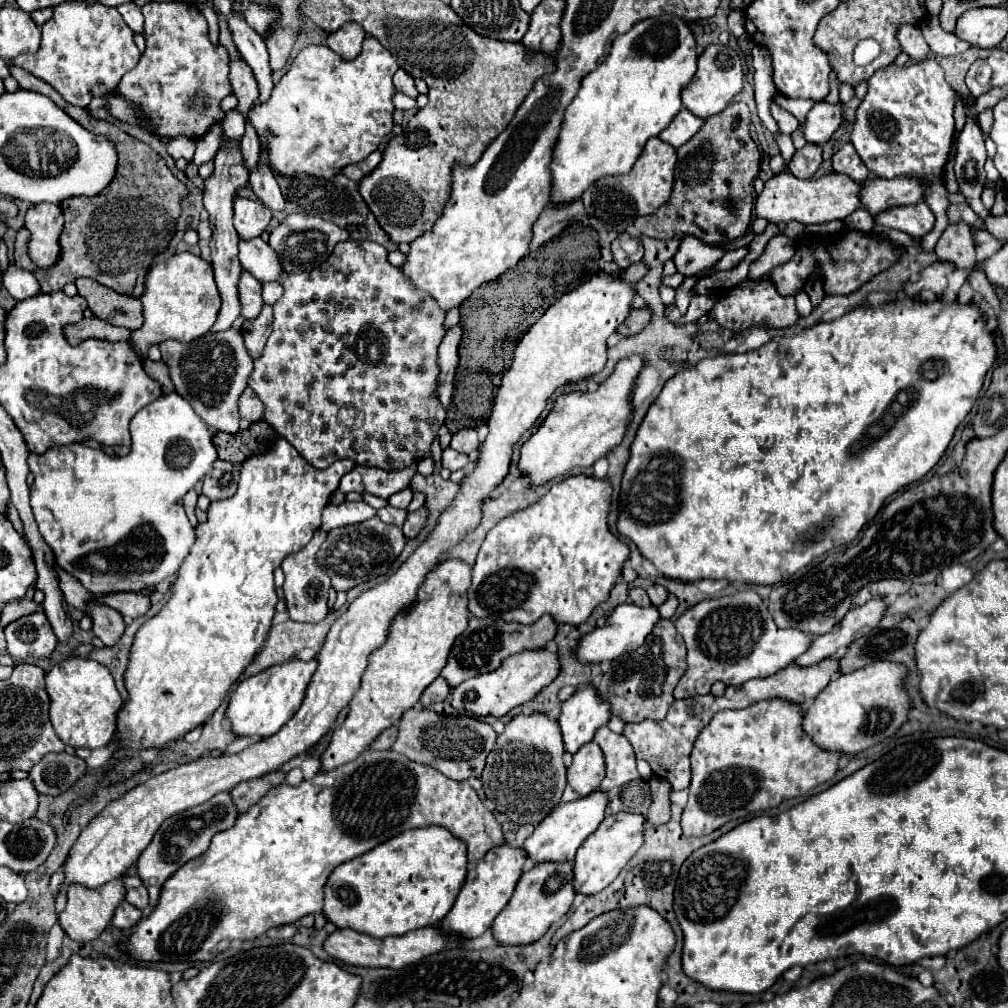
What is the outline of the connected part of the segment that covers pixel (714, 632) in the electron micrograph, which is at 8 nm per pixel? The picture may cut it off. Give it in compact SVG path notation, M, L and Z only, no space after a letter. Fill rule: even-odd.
M741 591L719 599L703 599L689 607L675 621L675 627L687 645L687 669L673 691L675 699L705 695L711 691L715 681L723 681L725 685L741 685L755 677L773 675L791 665L813 641L809 633L799 629L779 629L767 611L767 605L755 591Z

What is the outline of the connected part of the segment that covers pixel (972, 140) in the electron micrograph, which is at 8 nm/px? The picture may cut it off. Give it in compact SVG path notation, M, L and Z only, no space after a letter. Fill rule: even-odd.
M967 117L967 123L959 135L959 145L957 145L957 155L955 155L955 175L959 181L959 193L965 195L967 203L971 209L981 217L987 219L989 211L981 203L981 191L983 191L983 181L985 181L985 137L981 127L977 125L975 119Z

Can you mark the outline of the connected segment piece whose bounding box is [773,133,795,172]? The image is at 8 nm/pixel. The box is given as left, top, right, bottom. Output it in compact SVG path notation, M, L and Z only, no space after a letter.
M773 133L773 139L775 139L775 143L779 145L781 155L783 155L783 159L785 159L785 171L789 172L789 159L791 159L791 155L795 153L795 147L793 147L793 141L791 141L791 135L785 135L785 133Z

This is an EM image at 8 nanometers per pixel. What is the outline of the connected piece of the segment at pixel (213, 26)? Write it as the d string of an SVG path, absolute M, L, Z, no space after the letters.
M207 5L205 9L203 9L203 15L205 15L205 19L207 19L208 28L209 28L209 38L213 45L218 45L219 42L219 27L218 27L218 19L215 17L215 13L213 13L213 9Z

